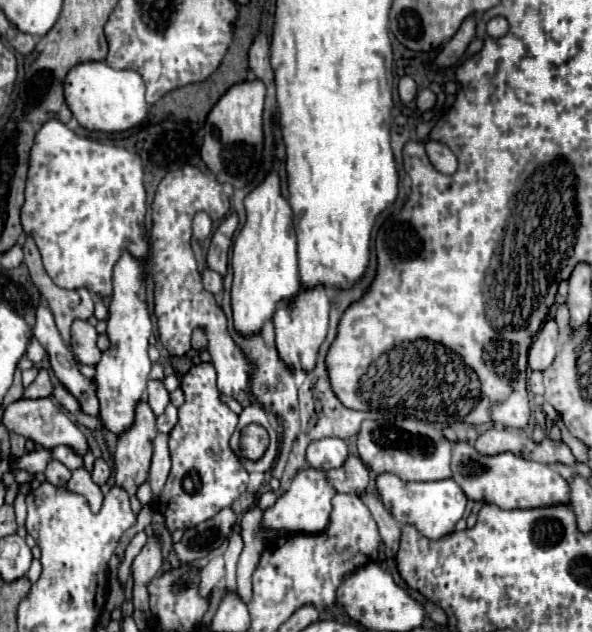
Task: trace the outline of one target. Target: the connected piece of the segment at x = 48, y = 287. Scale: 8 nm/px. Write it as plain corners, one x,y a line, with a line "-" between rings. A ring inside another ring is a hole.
26,237
26,241
24,241
24,263
28,265
34,285
40,289
42,297
48,301
64,343
68,343
70,325
76,319
90,319
94,315
92,295
88,293
88,289
62,289
62,287
54,285
42,265
40,251
32,237

